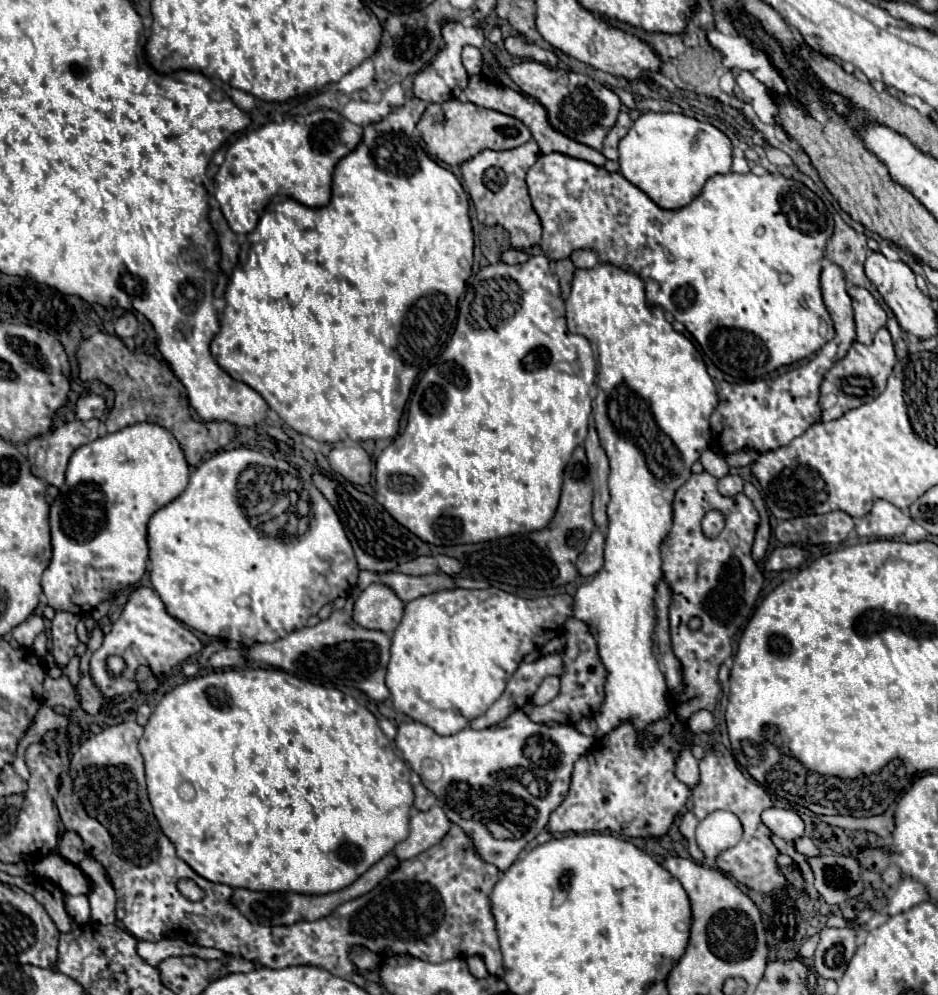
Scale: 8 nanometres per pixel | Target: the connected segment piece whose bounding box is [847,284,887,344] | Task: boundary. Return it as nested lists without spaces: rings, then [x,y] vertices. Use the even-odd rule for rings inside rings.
[[[849,284],[847,286],[847,294],[853,300],[855,326],[857,326],[857,342],[871,344],[875,332],[879,328],[883,328],[885,322],[887,322],[885,310],[877,304],[877,300],[865,288]]]

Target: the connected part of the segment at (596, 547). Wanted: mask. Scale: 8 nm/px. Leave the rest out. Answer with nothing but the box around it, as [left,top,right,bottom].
[575,528,605,576]

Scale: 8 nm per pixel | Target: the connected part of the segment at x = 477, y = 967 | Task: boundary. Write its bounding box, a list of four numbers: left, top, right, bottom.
[467,956,489,978]

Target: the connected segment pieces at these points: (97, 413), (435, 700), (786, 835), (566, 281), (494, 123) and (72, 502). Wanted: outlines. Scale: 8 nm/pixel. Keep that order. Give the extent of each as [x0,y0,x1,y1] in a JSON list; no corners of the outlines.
[[77,394,105,420],[387,588,573,734],[763,808,805,842],[557,260,575,300],[417,104,531,166],[41,422,189,610]]

